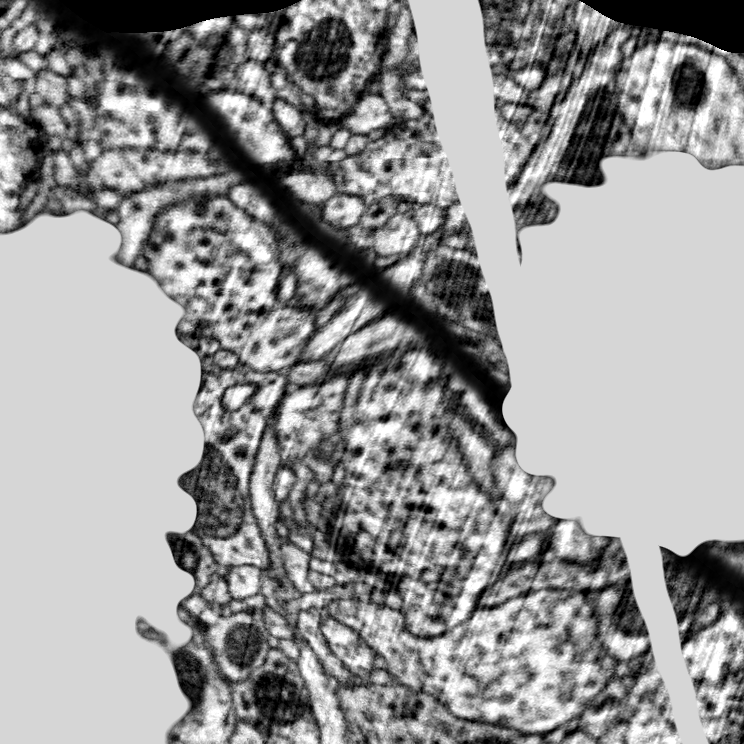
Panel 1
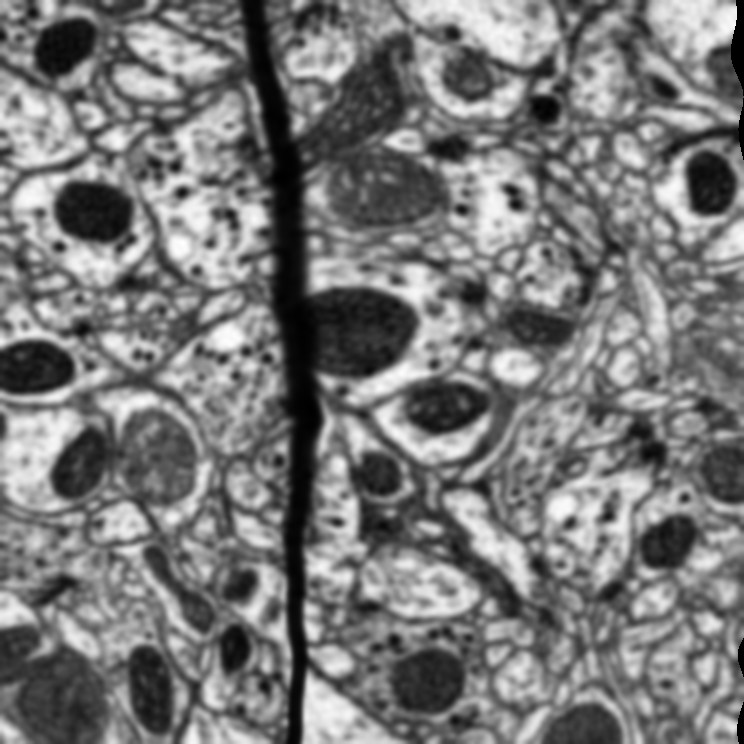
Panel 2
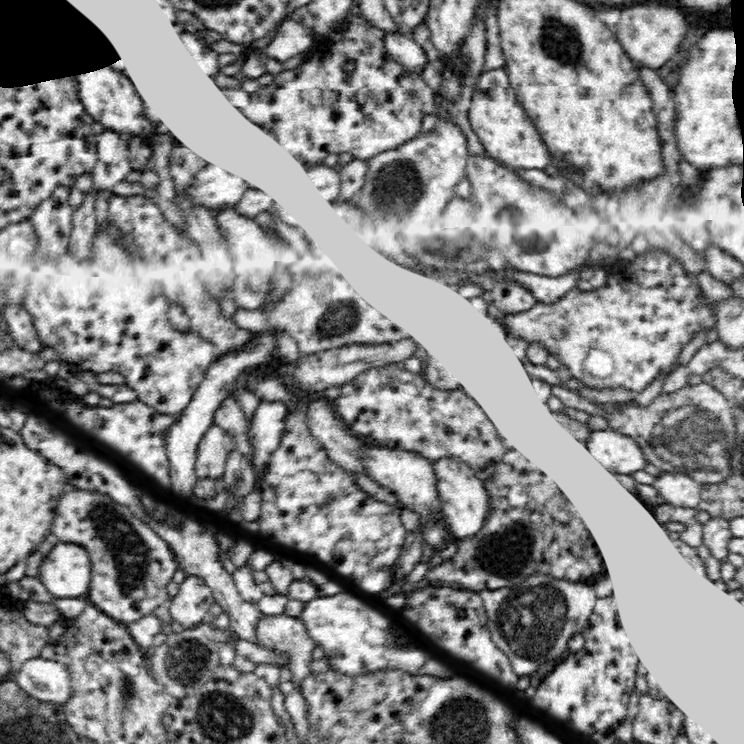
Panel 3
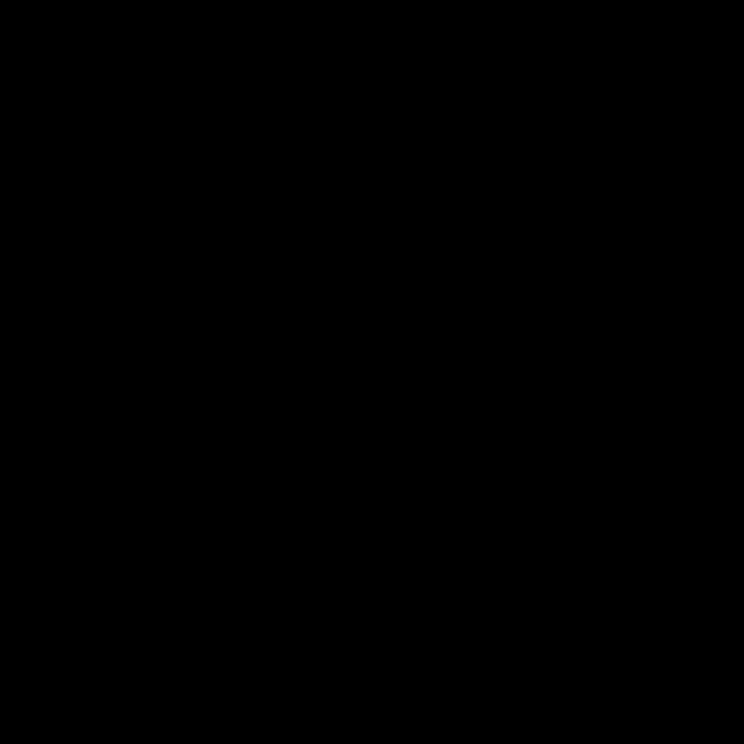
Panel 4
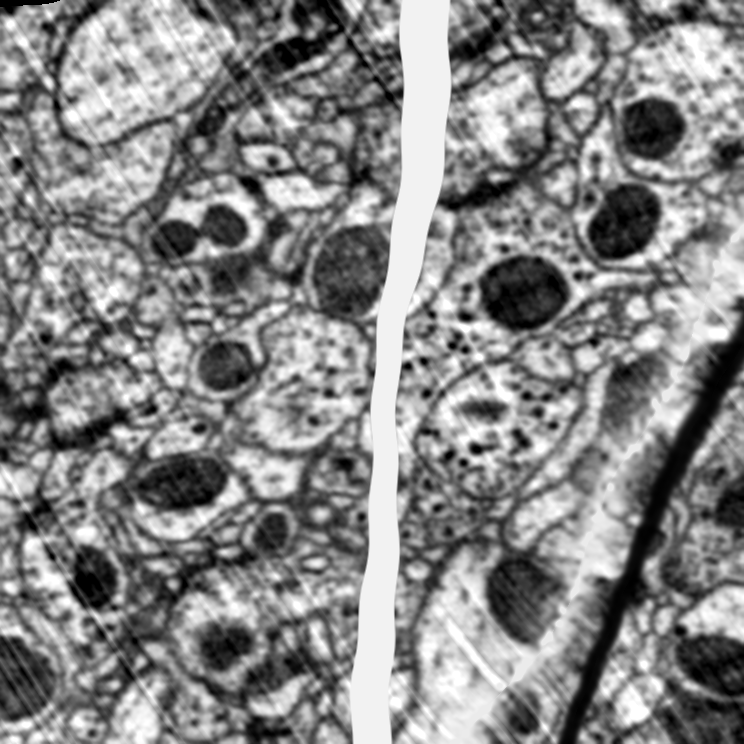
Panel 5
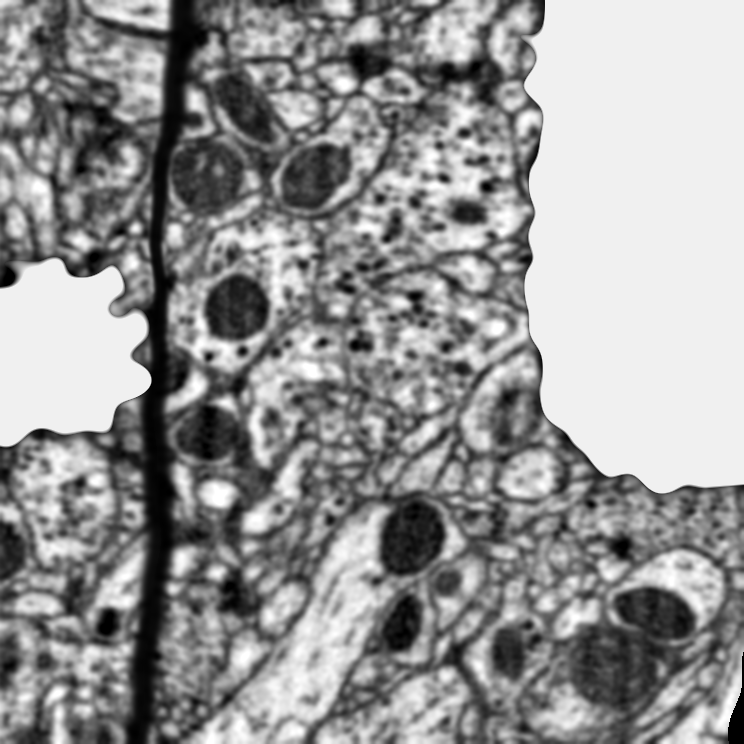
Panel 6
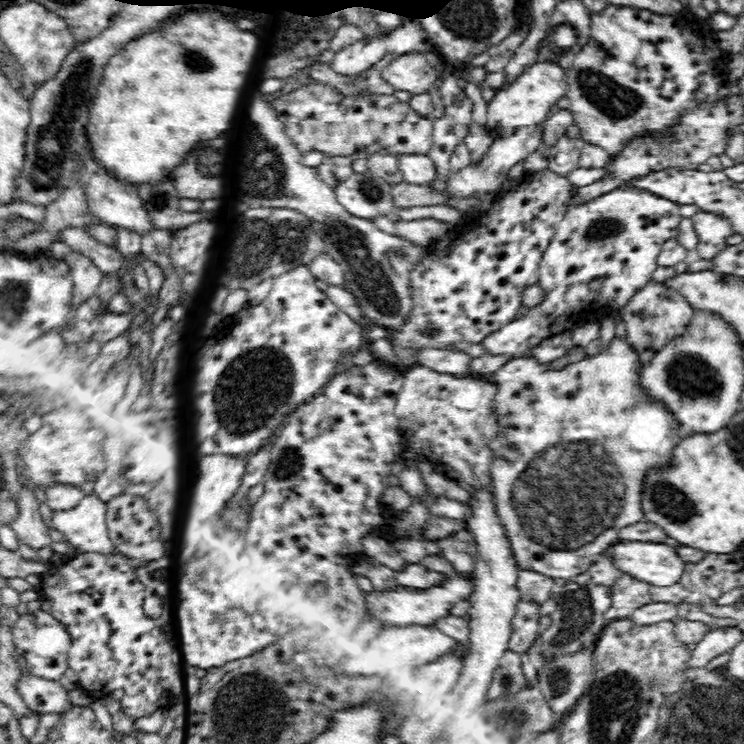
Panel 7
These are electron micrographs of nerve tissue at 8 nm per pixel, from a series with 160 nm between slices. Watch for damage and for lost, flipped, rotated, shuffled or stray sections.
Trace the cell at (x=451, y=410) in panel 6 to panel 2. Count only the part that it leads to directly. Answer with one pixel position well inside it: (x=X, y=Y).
(x=238, y=480)

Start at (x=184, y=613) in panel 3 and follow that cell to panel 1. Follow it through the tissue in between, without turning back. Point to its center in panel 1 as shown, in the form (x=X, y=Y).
(x=244, y=581)

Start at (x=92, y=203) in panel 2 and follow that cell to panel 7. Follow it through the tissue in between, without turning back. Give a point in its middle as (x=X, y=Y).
(x=602, y=253)

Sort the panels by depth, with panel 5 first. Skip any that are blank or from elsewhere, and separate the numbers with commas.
5, 6, 2, 7, 1, 3

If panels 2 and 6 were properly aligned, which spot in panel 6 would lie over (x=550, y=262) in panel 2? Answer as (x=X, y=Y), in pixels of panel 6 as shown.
(x=126, y=268)

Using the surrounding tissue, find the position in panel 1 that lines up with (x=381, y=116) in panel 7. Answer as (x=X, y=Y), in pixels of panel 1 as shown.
(x=396, y=151)

